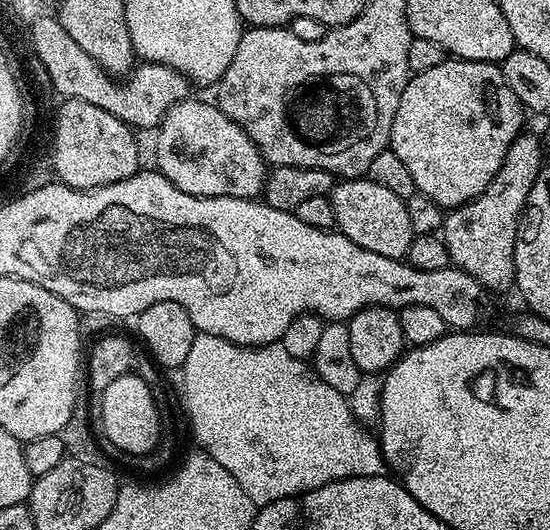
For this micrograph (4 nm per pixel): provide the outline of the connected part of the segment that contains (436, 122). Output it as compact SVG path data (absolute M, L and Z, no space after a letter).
M448 57L435 69L409 78L406 89L402 89L402 101L398 101L398 113L394 113L388 142L390 150L398 153L406 169L410 169L417 192L442 208L451 209L469 203L494 181L510 145L522 134L524 118L526 112L514 97L514 89L506 85L506 77L497 64Z

